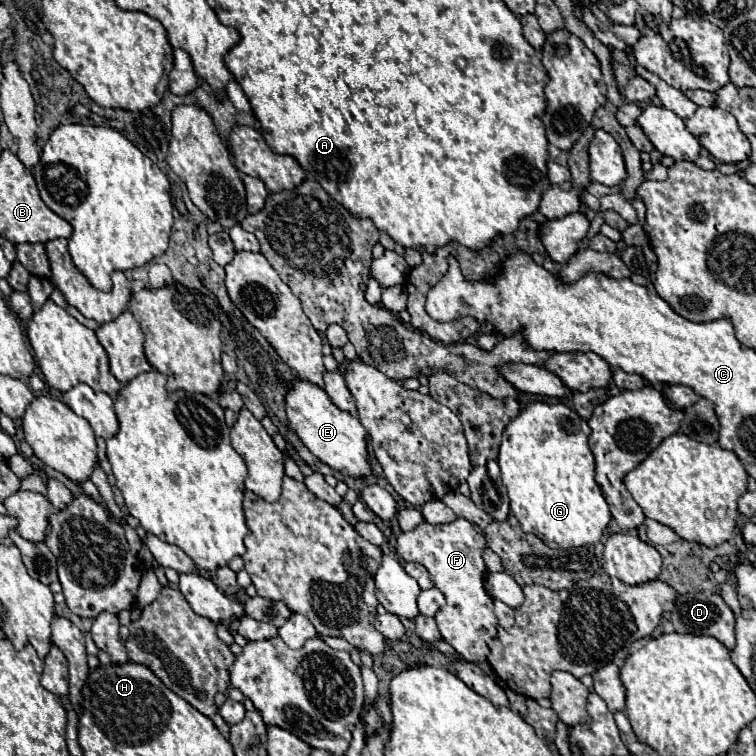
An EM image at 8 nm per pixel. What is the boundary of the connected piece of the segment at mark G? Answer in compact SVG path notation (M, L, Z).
M540 400L524 406L520 414L506 426L506 440L502 436L498 464L502 470L502 482L508 488L510 510L522 524L524 532L532 532L540 540L556 544L560 548L590 546L600 542L612 516L602 490L594 480L594 456L588 446L590 432L592 430L588 422L582 420L566 404L546 404Z

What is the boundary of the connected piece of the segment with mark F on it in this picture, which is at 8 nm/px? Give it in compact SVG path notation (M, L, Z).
M454 520L450 524L432 526L422 522L410 532L402 532L396 538L396 552L404 562L422 564L430 576L434 586L446 596L446 606L436 614L436 622L442 638L456 648L468 662L486 662L488 640L496 634L496 614L494 600L484 590L484 558L482 552L486 548L486 538L474 530L468 520Z

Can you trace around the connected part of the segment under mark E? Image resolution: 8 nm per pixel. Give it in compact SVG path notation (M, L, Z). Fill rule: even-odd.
M296 378L296 382L290 384L284 396L284 408L292 430L318 460L322 460L332 470L338 470L342 474L350 476L370 474L370 462L366 452L366 436L368 436L366 428L360 424L356 416L336 408L328 400L328 394L318 384Z

